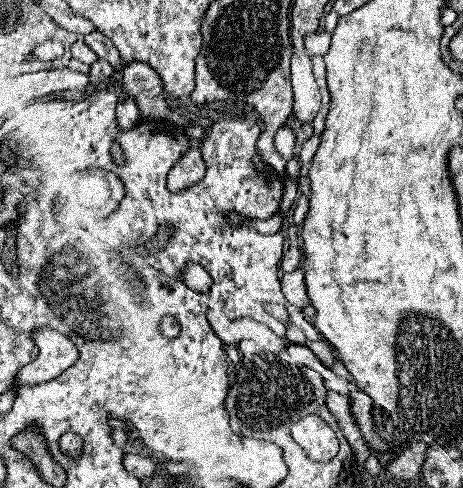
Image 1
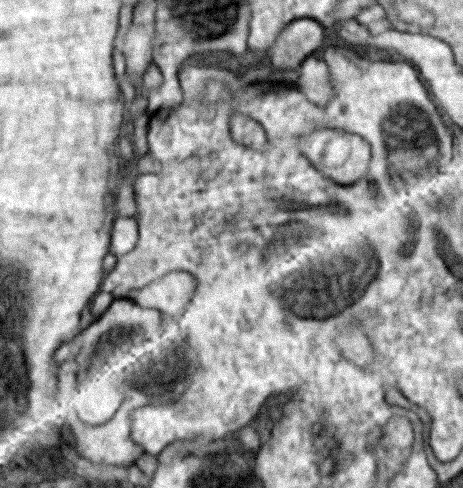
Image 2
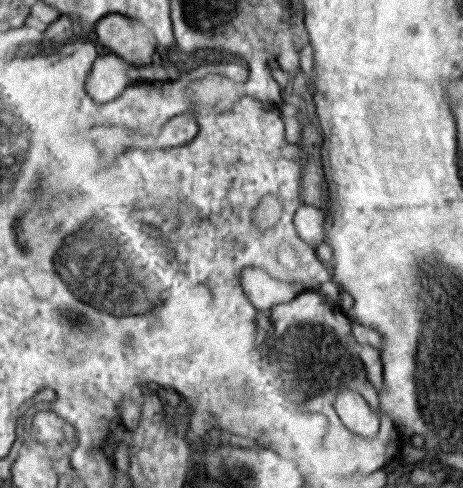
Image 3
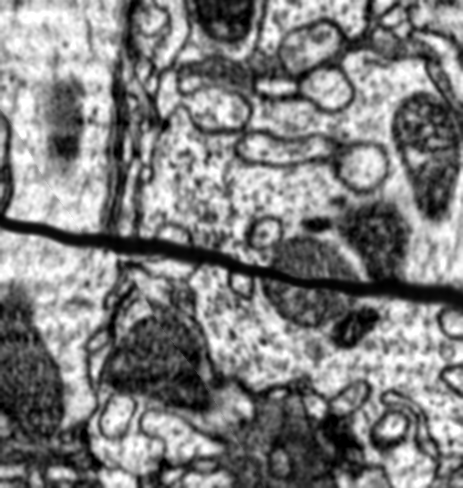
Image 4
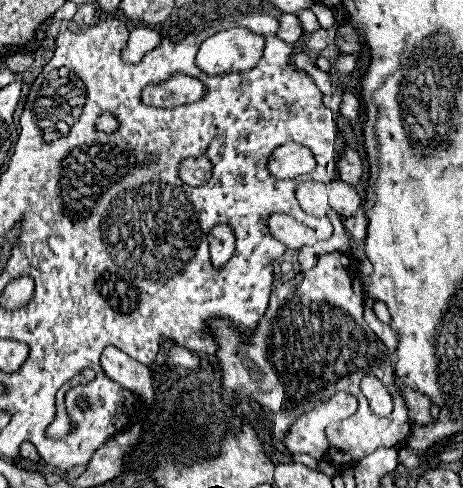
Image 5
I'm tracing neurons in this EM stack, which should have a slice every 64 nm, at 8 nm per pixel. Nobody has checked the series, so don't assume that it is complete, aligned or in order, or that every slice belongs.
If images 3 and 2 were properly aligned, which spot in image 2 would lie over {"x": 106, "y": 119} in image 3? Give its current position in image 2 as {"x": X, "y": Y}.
{"x": 318, "y": 122}

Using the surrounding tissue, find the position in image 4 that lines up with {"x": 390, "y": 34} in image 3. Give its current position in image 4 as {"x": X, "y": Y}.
{"x": 56, "y": 28}

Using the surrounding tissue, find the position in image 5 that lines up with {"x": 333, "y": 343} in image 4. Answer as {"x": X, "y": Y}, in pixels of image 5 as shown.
{"x": 133, "y": 304}

